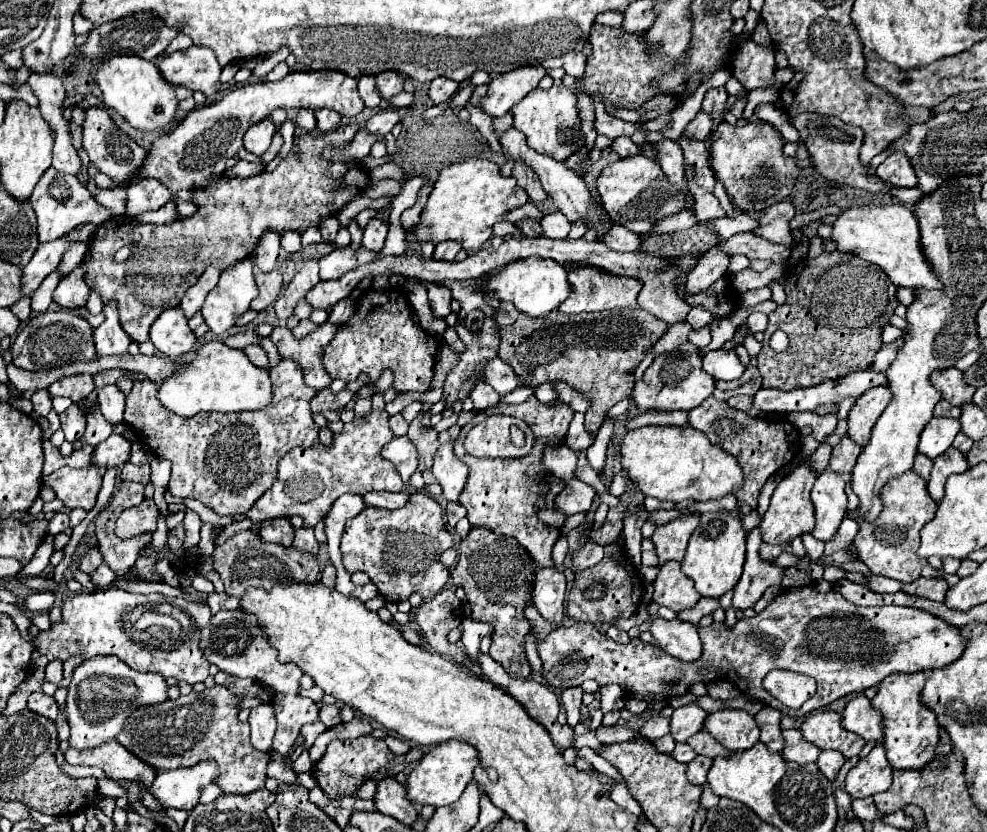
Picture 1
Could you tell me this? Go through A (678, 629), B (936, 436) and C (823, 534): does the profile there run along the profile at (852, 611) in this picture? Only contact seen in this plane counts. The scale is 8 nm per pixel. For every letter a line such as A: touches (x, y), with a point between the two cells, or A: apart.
A: touches (681, 659)
B: apart
C: apart

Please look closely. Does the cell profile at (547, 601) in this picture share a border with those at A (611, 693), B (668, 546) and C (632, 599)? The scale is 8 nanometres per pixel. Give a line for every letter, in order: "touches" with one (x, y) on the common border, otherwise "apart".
A: apart
B: apart
C: touches (565, 603)

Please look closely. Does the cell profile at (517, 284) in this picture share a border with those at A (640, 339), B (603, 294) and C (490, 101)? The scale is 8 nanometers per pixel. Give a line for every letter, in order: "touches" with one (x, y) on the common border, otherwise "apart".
A: touches (538, 315)
B: touches (569, 287)
C: apart

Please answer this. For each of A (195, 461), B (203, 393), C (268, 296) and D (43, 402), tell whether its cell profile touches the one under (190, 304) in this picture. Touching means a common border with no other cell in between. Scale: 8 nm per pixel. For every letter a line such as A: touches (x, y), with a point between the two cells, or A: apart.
A: apart
B: apart
C: apart
D: apart

